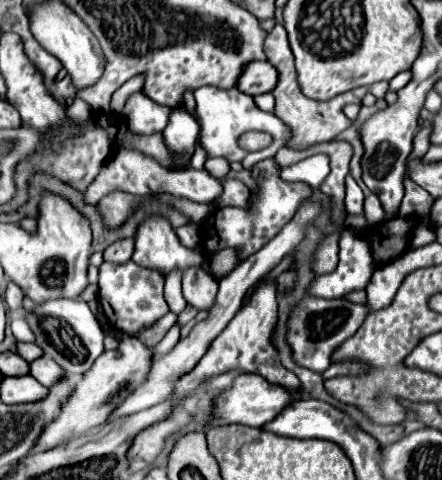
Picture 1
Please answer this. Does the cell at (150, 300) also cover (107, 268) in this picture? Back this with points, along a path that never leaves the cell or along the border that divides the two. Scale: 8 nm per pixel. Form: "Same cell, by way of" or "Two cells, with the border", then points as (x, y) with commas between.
Same cell, by way of (133, 296), (121, 295)

